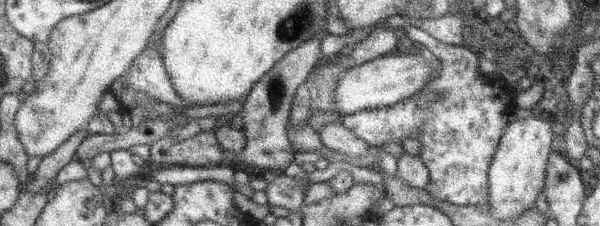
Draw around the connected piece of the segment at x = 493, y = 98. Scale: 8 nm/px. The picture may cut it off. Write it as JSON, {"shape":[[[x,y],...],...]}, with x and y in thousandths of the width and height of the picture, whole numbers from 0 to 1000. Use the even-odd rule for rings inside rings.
{"shape":[[[683,111],[673,124],[673,155],[677,155],[677,173],[683,173],[683,181],[690,181],[690,190],[700,190],[700,199],[707,208],[707,226],[712,221],[718,235],[718,243],[725,243],[727,261],[733,261],[733,270],[737,270],[737,292],[733,292],[730,341],[720,345],[720,358],[713,363],[713,372],[707,372],[707,385],[703,385],[700,403],[687,416],[677,438],[672,438],[668,451],[663,447],[663,456],[657,456],[650,465],[650,473],[622,487],[600,487],[597,496],[592,496],[590,504],[583,500],[582,509],[568,513],[565,549],[568,549],[575,571],[580,571],[580,580],[587,584],[592,606],[597,606],[597,615],[607,624],[613,646],[632,650],[653,628],[668,628],[673,615],[693,615],[697,628],[700,628],[700,681],[697,686],[697,695],[713,765],[713,805],[710,827],[707,827],[707,845],[708,854],[712,854],[708,836],[712,832],[713,850],[717,850],[717,858],[713,858],[717,876],[760,912],[805,903],[810,894],[813,850],[812,752],[817,735],[817,712],[820,708],[820,686],[823,681],[832,611],[840,584],[843,553],[850,544],[847,527],[847,491],[850,491],[850,482],[857,469],[855,447],[858,407],[847,389],[845,367],[838,350],[827,354],[812,345],[807,332],[800,336],[800,323],[797,323],[797,252],[793,248],[793,239],[787,239],[777,212],[772,212],[770,204],[755,204],[743,199],[743,190],[733,190],[732,181],[727,181],[723,164],[717,164],[717,155],[713,155],[708,137],[703,137],[695,119]],[[693,566],[700,566],[697,606],[688,602],[682,611],[683,593],[693,580]]]}

